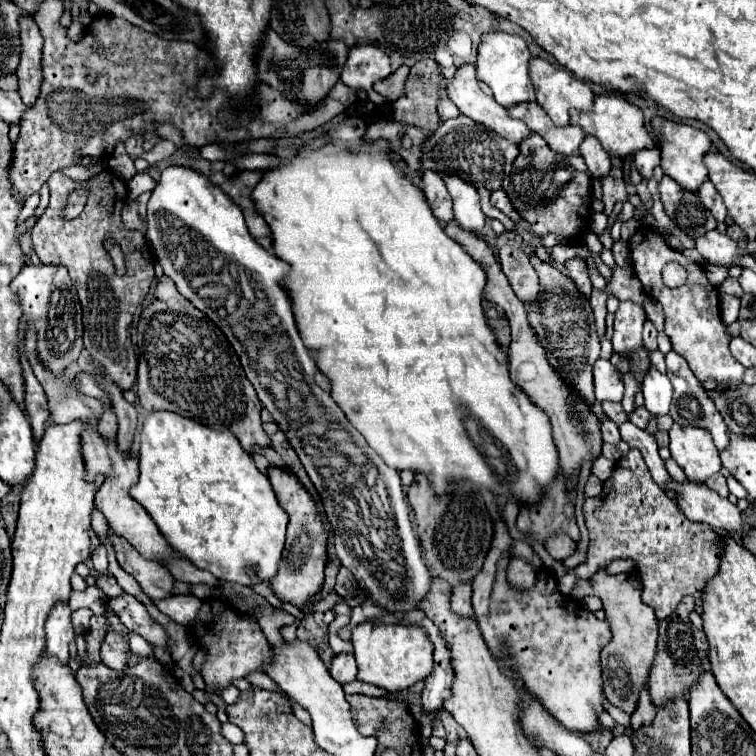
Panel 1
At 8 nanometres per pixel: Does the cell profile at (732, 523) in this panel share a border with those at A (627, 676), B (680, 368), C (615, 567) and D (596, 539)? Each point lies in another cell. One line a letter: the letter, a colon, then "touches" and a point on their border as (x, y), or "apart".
A: apart
B: apart
C: apart
D: touches (685, 515)

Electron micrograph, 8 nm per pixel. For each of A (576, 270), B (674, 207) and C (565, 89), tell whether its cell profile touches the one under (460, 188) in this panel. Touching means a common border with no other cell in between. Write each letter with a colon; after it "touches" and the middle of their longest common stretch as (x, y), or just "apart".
A: apart
B: apart
C: apart

